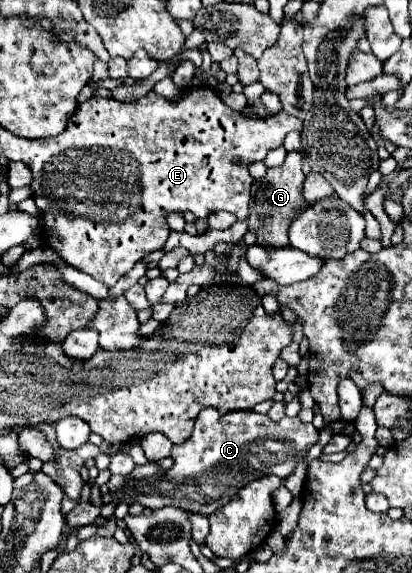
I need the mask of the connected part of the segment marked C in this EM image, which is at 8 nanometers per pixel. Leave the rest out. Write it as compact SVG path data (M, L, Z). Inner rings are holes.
M203 409L197 415L193 435L171 453L175 457L173 467L163 471L157 463L137 465L127 477L127 493L115 495L115 499L137 501L149 509L179 507L209 517L229 503L247 483L265 475L277 475L281 479L291 475L301 453L315 445L317 439L319 431L299 417L283 417L275 423L255 411L221 415L217 409Z

